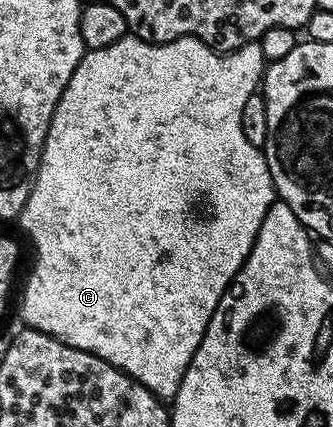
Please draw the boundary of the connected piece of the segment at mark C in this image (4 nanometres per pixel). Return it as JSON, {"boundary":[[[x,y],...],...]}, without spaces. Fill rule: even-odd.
{"boundary":[[[127,34],[120,42],[112,42],[112,46],[92,48],[83,55],[81,62],[76,66],[76,70],[68,82],[68,86],[64,90],[64,94],[60,94],[60,102],[52,114],[52,122],[48,126],[48,134],[46,135],[44,150],[40,158],[40,166],[34,176],[34,185],[28,194],[26,205],[22,207],[20,213],[22,228],[30,235],[30,240],[34,243],[34,252],[38,255],[38,261],[34,264],[34,273],[31,274],[30,281],[27,282],[26,289],[22,292],[20,315],[25,327],[40,330],[76,350],[88,350],[88,354],[96,354],[96,358],[104,358],[104,362],[108,362],[112,366],[116,366],[124,374],[136,378],[136,382],[140,382],[140,386],[148,386],[148,390],[152,390],[152,394],[156,394],[159,400],[163,402],[173,401],[174,396],[180,390],[180,382],[184,378],[184,374],[204,338],[204,330],[208,330],[208,322],[212,318],[212,314],[216,310],[224,290],[232,282],[232,278],[236,278],[240,266],[244,266],[244,262],[256,242],[256,234],[260,230],[260,222],[264,222],[264,214],[268,214],[268,210],[274,205],[276,199],[274,183],[266,165],[263,149],[252,146],[252,142],[248,142],[248,138],[244,138],[244,126],[240,126],[240,110],[244,110],[244,102],[248,102],[248,98],[259,91],[263,71],[264,61],[262,59],[261,43],[245,44],[244,47],[237,48],[235,52],[223,54],[217,52],[214,48],[208,47],[203,40],[199,40],[196,36],[185,36],[167,44],[149,44],[138,39],[133,34]]]}

